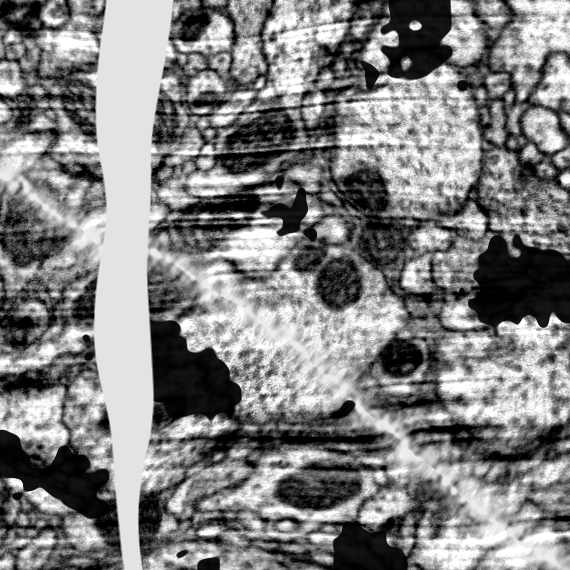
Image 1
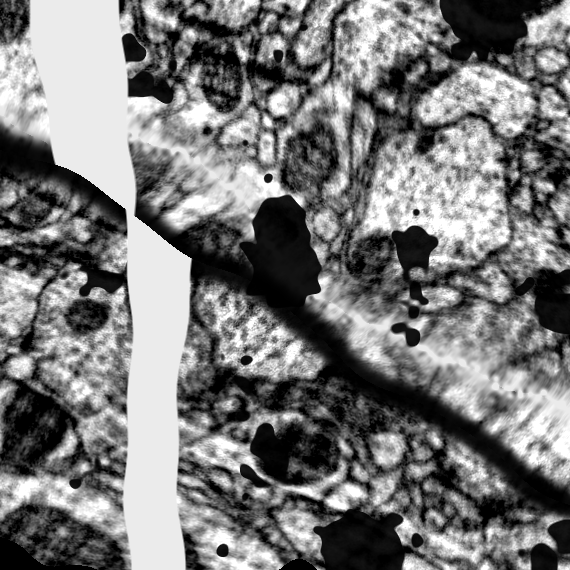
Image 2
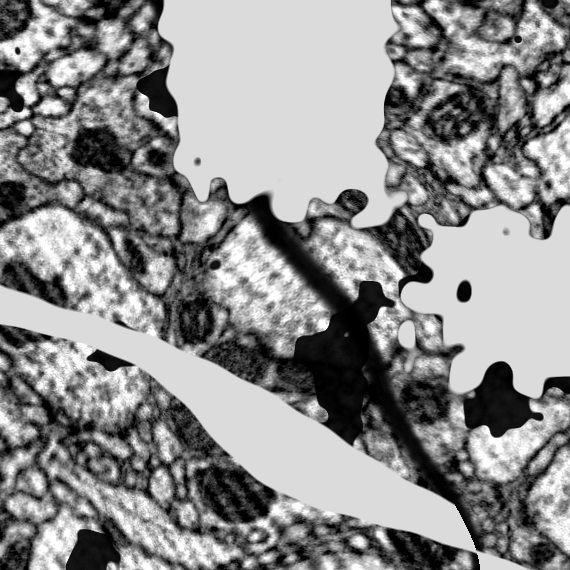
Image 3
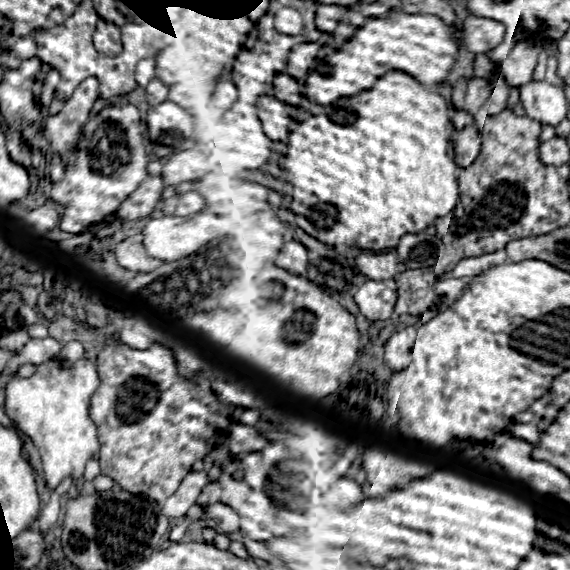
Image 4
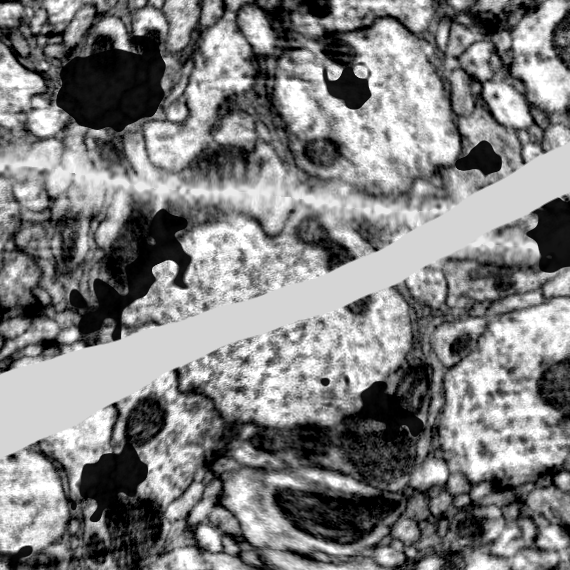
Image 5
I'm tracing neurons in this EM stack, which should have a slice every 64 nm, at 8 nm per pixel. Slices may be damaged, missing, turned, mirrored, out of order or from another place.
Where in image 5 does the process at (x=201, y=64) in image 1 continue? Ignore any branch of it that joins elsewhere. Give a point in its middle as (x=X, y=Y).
(x=137, y=0)

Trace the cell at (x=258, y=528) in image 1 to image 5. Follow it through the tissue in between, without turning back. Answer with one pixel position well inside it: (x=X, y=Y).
(x=223, y=520)

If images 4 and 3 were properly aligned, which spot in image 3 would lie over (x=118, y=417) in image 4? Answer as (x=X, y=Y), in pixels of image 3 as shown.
(x=442, y=418)

